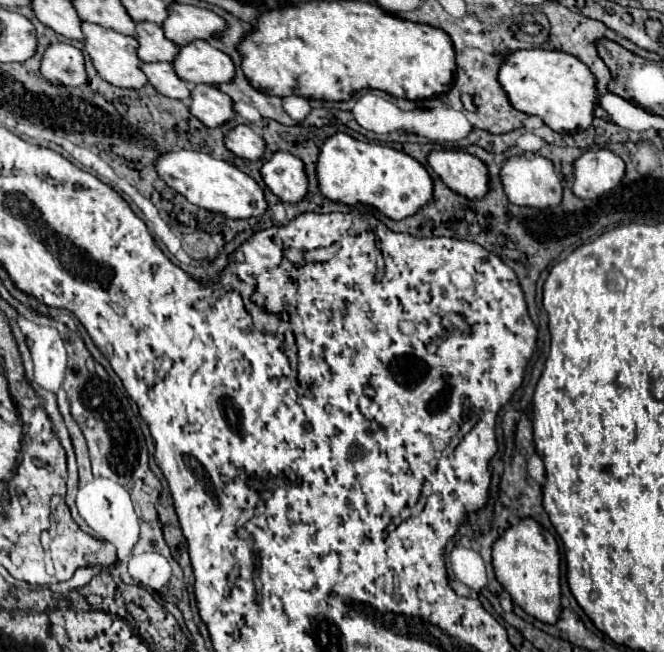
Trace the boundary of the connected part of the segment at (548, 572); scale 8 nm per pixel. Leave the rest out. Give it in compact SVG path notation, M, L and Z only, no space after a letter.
M520 519L494 543L492 567L498 583L530 617L556 623L560 617L560 551L556 539L534 519Z

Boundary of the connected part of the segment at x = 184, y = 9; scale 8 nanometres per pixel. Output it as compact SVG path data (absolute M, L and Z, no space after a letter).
M170 3L168 17L162 21L160 27L166 39L178 45L178 43L190 43L190 39L210 39L216 33L224 31L226 23L222 17L218 17L208 9Z

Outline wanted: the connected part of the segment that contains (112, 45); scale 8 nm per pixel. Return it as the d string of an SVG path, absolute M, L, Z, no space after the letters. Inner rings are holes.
M82 23L82 33L84 33L84 47L96 67L96 71L100 73L100 77L104 81L108 81L110 85L116 87L128 87L128 89L140 89L146 85L146 75L142 75L142 71L138 71L138 63L142 63L138 59L138 55L134 55L134 47L138 47L138 43L134 43L134 37L122 35L114 29L106 29L102 25L96 23Z

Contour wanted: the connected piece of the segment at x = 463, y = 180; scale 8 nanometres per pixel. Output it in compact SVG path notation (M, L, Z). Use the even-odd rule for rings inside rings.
M430 151L428 165L444 185L468 199L480 199L490 187L486 165L466 151Z

